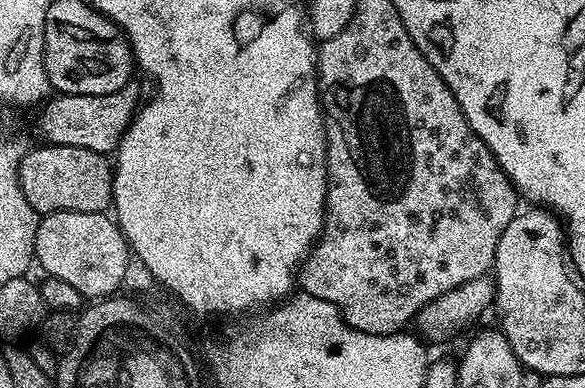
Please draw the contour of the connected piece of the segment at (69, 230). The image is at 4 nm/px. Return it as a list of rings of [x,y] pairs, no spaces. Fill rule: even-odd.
[[[54,211],[41,216],[36,229],[34,257],[46,275],[60,277],[64,285],[72,285],[86,301],[101,301],[113,296],[132,264],[131,249],[117,222],[101,211]]]

